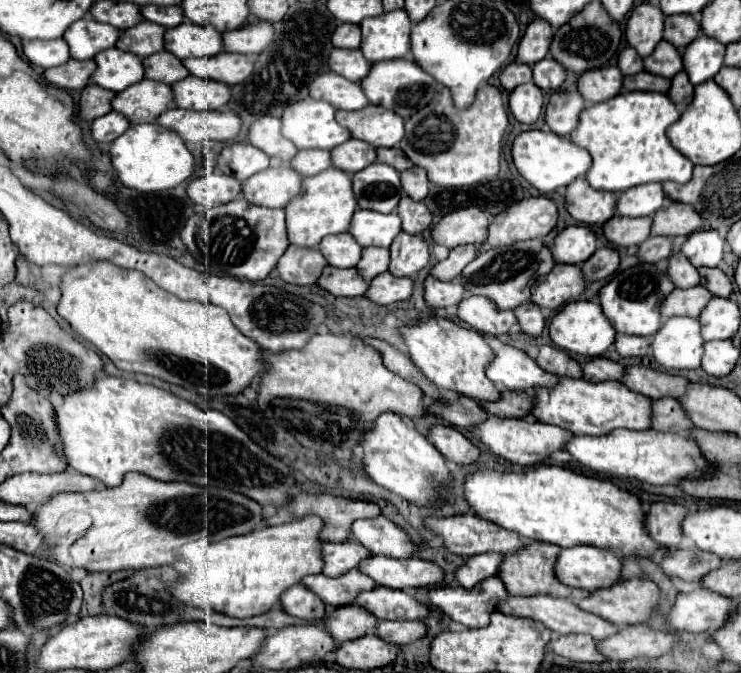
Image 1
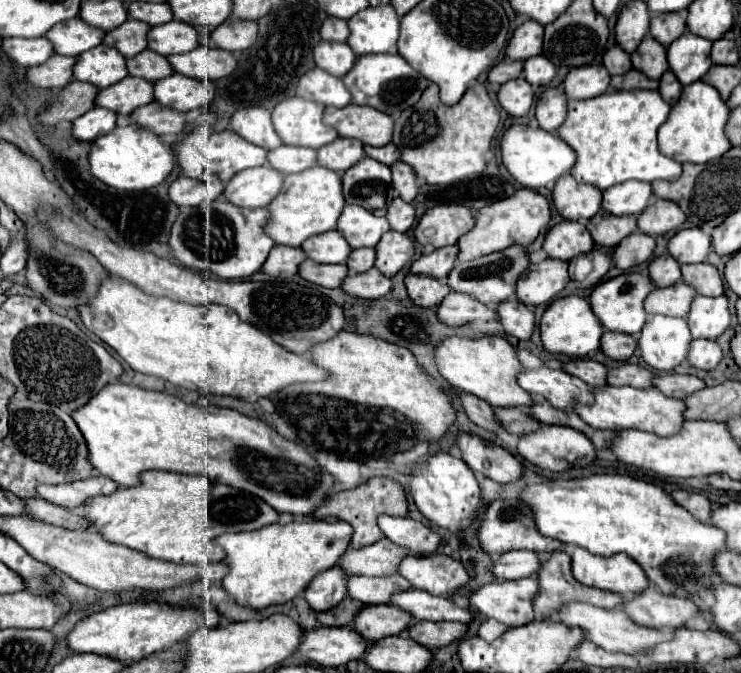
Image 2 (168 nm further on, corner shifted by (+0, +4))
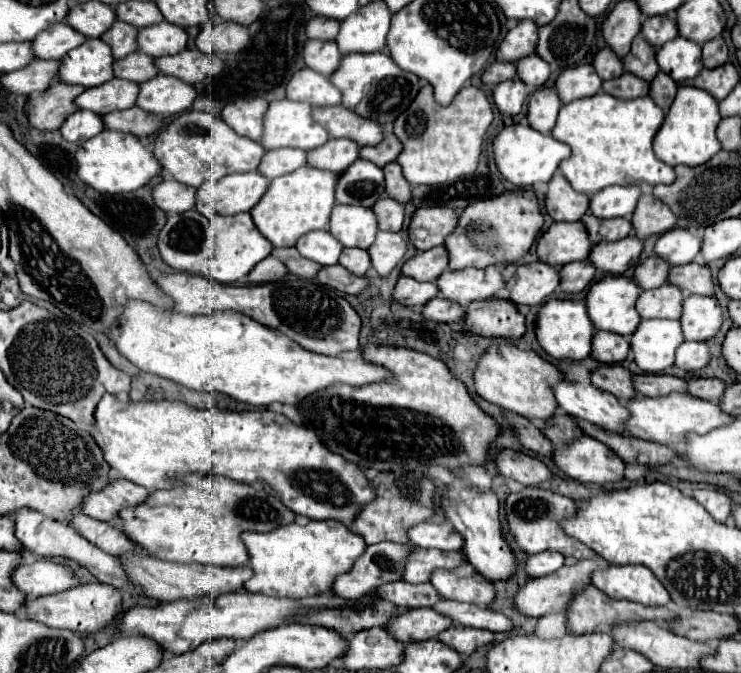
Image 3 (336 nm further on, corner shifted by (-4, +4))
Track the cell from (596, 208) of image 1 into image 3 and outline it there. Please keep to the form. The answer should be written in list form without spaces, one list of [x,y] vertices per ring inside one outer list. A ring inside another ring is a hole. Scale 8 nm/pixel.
[[[560,173],[548,183],[546,211],[554,221],[580,221],[590,207],[590,197],[572,189],[568,179]]]

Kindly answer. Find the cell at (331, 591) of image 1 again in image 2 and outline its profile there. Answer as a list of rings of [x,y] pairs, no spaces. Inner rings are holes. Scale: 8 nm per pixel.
[[[354,575],[348,579],[348,593],[352,599],[358,599],[366,605],[382,605],[390,603],[390,595],[408,591],[412,585],[402,575],[392,577],[364,577]]]

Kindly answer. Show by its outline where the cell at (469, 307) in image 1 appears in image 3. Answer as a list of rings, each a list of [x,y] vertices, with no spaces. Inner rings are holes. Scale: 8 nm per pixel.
[[[434,297],[430,303],[424,305],[424,311],[422,315],[426,319],[432,319],[432,321],[438,321],[438,323],[454,323],[454,321],[460,321],[466,311],[462,305],[450,301],[450,299],[442,299],[442,297]]]

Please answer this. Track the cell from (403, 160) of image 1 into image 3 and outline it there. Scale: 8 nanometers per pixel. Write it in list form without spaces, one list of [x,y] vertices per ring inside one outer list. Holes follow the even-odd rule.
[[[388,131],[382,139],[382,143],[374,145],[374,147],[362,147],[360,149],[360,157],[366,161],[376,163],[378,167],[384,167],[390,161],[396,161],[396,157],[402,153],[402,143],[394,137],[392,131]]]

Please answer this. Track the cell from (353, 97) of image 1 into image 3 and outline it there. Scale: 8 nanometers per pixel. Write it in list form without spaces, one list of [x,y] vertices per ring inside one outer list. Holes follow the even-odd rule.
[[[308,67],[292,75],[286,87],[286,97],[292,101],[310,103],[312,107],[342,103],[342,93],[334,87],[334,83]]]

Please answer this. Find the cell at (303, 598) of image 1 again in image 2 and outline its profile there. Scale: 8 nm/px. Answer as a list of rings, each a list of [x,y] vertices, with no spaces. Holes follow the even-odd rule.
[[[334,565],[332,569],[316,575],[308,585],[308,589],[304,591],[306,601],[312,607],[316,607],[316,611],[324,611],[338,605],[342,599],[348,597],[346,591],[348,577],[350,575],[340,565]]]

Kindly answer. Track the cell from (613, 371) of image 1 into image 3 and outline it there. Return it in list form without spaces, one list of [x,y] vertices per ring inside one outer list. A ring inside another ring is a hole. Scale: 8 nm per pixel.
[[[632,375],[632,385],[640,395],[660,397],[668,393],[684,393],[686,381],[670,375]]]

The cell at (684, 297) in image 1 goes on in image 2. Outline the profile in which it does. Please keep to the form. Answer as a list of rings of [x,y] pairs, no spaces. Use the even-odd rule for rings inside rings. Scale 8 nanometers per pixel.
[[[674,283],[664,289],[650,291],[650,295],[644,299],[644,307],[648,315],[670,315],[670,317],[686,317],[690,311],[690,303],[694,299],[696,291],[686,283]]]

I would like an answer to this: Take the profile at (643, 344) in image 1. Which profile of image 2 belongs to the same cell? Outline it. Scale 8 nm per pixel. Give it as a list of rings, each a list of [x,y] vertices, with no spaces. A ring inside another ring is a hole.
[[[604,331],[602,341],[600,341],[600,349],[606,357],[610,357],[614,361],[626,361],[636,349],[636,339],[626,333]]]

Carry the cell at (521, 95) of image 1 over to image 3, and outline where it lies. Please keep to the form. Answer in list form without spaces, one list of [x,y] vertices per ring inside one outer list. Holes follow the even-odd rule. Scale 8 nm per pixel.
[[[518,77],[512,81],[500,83],[494,89],[494,103],[496,103],[498,111],[506,113],[506,115],[518,115],[524,107],[526,97],[528,97],[528,89]]]

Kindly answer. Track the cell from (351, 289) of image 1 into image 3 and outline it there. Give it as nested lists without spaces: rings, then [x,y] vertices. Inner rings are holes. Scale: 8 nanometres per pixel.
[[[296,247],[276,249],[272,255],[274,255],[274,257],[278,257],[278,259],[282,259],[282,261],[284,261],[284,265],[288,267],[288,271],[290,271],[292,275],[296,275],[296,277],[316,279],[316,273],[322,269],[322,265],[320,265],[320,263],[314,263],[314,261],[310,261],[310,259],[302,257],[302,255],[298,253],[298,249],[296,249]]]

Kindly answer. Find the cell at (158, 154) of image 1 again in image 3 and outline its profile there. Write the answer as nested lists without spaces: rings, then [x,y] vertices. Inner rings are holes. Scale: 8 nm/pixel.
[[[110,129],[84,141],[76,153],[76,161],[78,161],[78,177],[96,191],[110,195],[136,191],[144,187],[152,177],[156,177],[162,169],[154,153],[146,149],[136,135],[126,135],[122,131]]]

